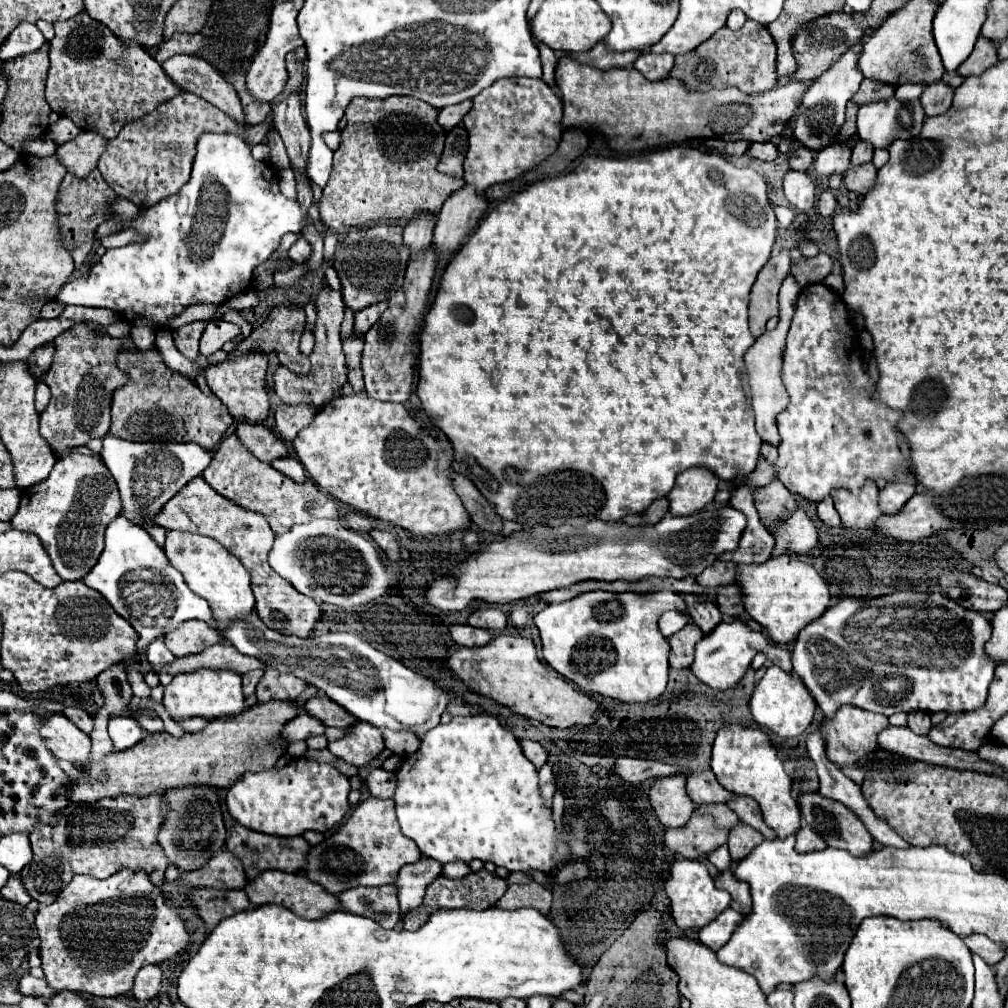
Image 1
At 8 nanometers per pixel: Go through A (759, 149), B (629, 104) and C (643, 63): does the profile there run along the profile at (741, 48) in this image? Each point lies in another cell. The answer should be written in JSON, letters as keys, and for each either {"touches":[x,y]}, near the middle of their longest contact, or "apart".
{"A":"apart","B":{"touches":[719,88]},"C":{"touches":[673,66]}}

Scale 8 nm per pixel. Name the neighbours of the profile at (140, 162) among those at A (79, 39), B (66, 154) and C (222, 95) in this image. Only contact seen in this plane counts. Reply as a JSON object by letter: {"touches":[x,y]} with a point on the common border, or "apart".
{"A":{"touches":[146,115]},"B":{"touches":[102,154]},"C":{"touches":[218,108]}}

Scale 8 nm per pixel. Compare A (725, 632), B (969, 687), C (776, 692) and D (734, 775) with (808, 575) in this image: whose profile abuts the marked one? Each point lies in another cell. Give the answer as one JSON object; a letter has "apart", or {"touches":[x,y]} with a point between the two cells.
{"A":{"touches":[774,642]},"B":{"touches":[811,622]},"C":"apart","D":"apart"}

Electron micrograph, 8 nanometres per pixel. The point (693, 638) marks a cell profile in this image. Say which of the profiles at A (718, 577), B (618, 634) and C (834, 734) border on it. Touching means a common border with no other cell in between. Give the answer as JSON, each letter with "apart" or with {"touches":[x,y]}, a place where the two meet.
{"A":"apart","B":{"touches":[669,653]},"C":"apart"}

